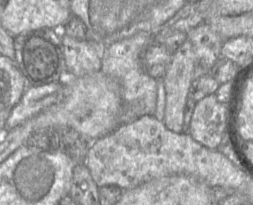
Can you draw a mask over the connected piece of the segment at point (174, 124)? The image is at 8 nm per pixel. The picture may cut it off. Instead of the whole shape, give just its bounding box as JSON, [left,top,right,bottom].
[162,39,194,133]

